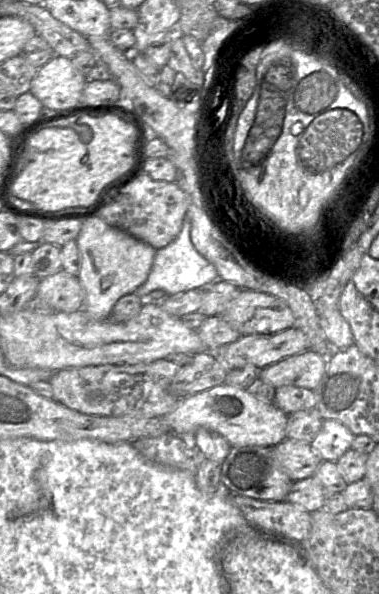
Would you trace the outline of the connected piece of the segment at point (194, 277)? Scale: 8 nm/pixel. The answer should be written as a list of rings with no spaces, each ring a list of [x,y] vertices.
[[[187,210],[187,214],[184,218],[180,233],[178,234],[176,239],[170,244],[168,244],[166,247],[156,250],[156,255],[149,276],[147,280],[134,291],[134,294],[146,300],[146,298],[152,291],[163,290],[167,293],[167,295],[171,296],[178,293],[188,292],[190,290],[200,288],[218,279],[219,277],[215,266],[212,263],[210,263],[206,258],[204,258],[196,250],[196,248],[191,242],[191,223],[190,219],[188,218]]]

